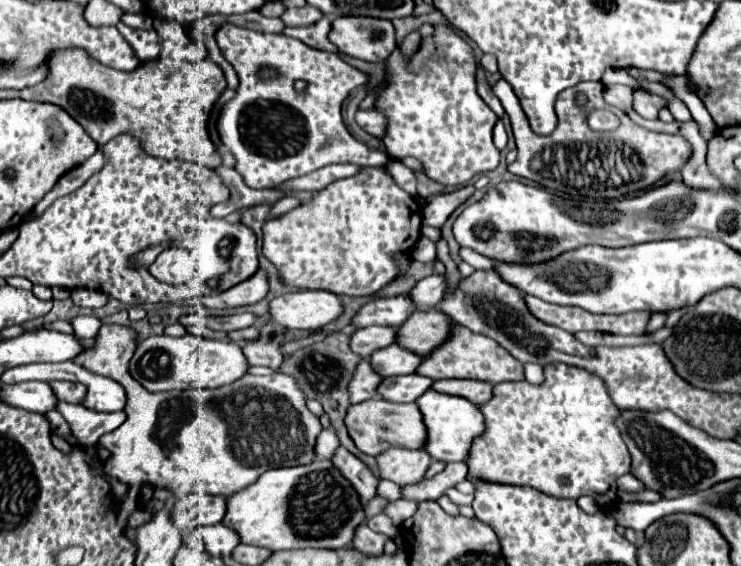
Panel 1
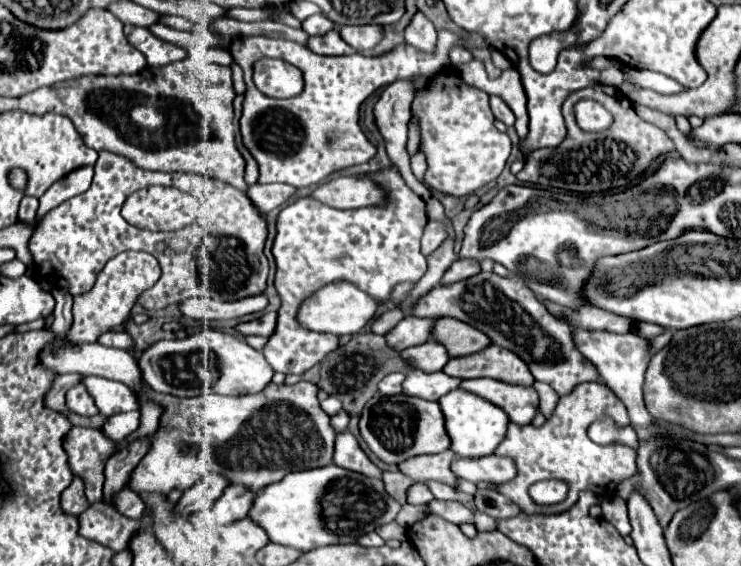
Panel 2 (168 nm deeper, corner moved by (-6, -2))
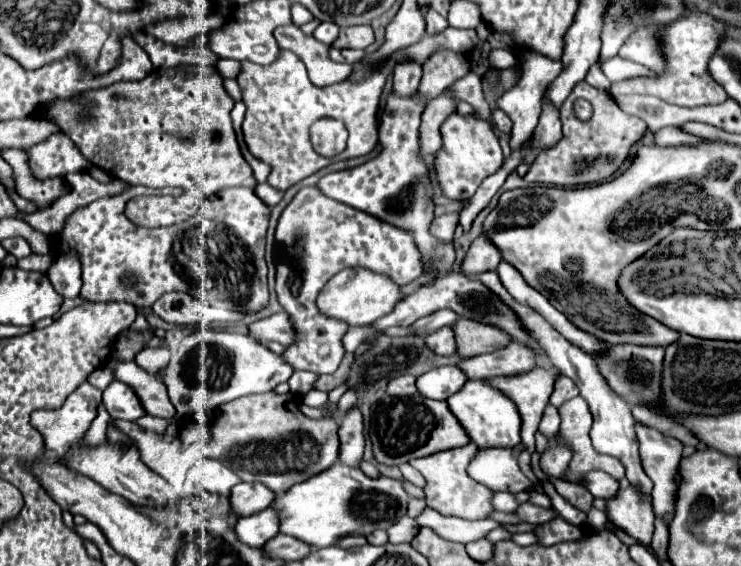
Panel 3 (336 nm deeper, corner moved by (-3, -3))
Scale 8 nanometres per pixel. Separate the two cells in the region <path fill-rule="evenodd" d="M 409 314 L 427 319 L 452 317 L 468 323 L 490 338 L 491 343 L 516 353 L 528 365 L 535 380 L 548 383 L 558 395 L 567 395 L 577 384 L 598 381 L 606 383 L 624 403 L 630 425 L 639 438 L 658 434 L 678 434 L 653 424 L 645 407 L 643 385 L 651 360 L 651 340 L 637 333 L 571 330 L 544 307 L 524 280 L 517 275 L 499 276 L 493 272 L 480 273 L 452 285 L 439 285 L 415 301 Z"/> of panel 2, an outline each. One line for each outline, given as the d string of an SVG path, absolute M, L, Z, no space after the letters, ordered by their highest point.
M481 271L474 277L465 279L465 281L433 287L432 291L425 294L425 297L415 301L414 307L409 310L409 314L434 320L439 319L439 317L452 317L468 323L469 326L475 327L477 331L487 335L491 343L516 353L528 365L535 380L548 383L557 391L558 395L567 395L577 384L601 380L596 365L589 359L585 359L584 355L576 348L571 327L560 319L554 318L544 307L542 299L535 296L528 285L524 283L524 280L517 275L511 274L502 277L493 272Z
M583 329L573 330L574 342L576 348L584 355L585 359L589 359L594 363L600 372L601 382L606 383L612 392L624 403L630 425L635 428L639 438L647 438L658 434L677 436L678 434L660 428L653 424L653 417L645 407L643 398L643 385L645 383L645 374L651 360L651 340L640 336L637 333L612 333L608 331L586 331Z

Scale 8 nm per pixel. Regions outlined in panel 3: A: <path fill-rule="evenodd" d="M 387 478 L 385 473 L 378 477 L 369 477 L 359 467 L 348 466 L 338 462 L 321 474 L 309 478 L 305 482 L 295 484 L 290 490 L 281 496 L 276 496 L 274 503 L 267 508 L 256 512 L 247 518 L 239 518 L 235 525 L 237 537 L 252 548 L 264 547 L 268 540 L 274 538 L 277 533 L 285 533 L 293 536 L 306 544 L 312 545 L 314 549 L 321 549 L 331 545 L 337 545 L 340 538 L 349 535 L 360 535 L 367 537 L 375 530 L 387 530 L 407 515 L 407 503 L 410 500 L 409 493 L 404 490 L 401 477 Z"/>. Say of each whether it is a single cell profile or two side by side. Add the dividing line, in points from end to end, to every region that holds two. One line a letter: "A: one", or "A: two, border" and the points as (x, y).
A: two, border (274, 503), (273, 505), (279, 512), (280, 532)

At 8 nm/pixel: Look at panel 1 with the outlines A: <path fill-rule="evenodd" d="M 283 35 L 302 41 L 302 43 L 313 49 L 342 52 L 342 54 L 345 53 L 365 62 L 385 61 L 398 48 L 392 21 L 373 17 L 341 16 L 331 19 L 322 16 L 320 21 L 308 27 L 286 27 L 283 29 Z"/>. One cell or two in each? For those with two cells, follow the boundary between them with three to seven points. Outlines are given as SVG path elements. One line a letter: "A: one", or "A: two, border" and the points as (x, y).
A: two, border (333, 19), (328, 31), (328, 38), (337, 51)

